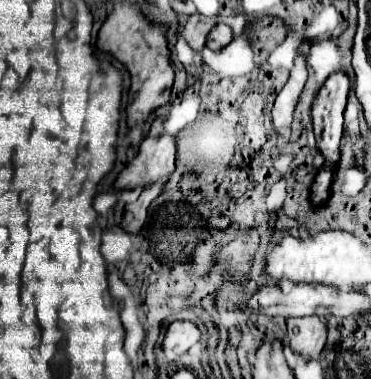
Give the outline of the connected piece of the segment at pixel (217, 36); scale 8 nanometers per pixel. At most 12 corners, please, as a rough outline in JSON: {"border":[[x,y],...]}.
{"border":[[220,23],[206,47],[222,51],[232,41],[232,27]]}

